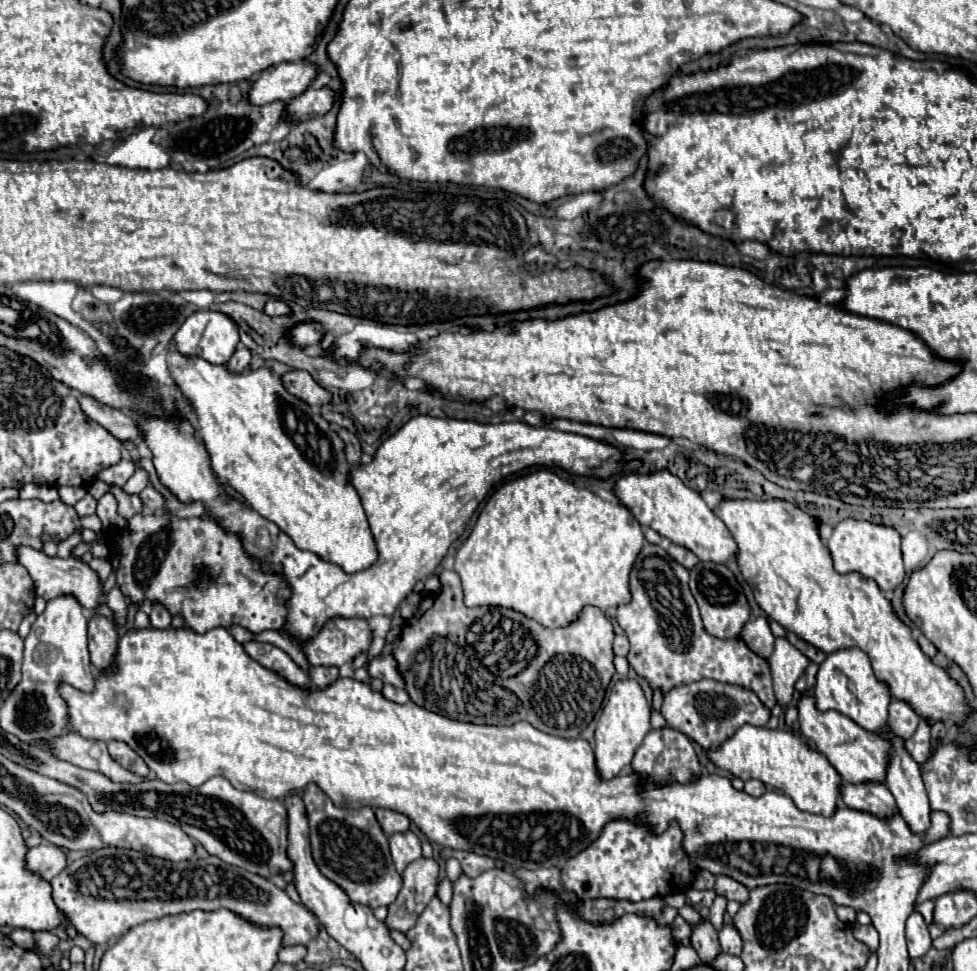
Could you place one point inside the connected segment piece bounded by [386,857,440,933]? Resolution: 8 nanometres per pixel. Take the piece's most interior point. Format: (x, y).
(421, 878)

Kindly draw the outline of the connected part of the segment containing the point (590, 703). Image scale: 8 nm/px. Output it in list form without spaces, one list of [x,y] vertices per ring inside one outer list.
[[[442,569],[438,573],[438,577],[440,577],[440,589],[430,593],[428,599],[424,601],[428,605],[426,607],[422,605],[420,611],[412,619],[406,621],[406,625],[402,629],[402,635],[400,635],[400,641],[394,647],[394,657],[398,661],[400,673],[404,675],[406,691],[410,695],[410,699],[416,705],[420,705],[420,707],[424,707],[428,711],[440,713],[440,715],[444,715],[448,719],[456,719],[456,721],[478,723],[478,725],[502,725],[502,727],[514,725],[518,721],[528,721],[536,729],[546,731],[550,735],[558,735],[558,737],[564,737],[564,739],[578,739],[580,733],[594,719],[596,711],[600,709],[600,705],[604,701],[604,695],[606,695],[606,689],[608,689],[608,683],[610,683],[612,675],[616,673],[614,663],[612,663],[614,661],[614,651],[612,651],[614,629],[612,629],[612,623],[608,621],[608,617],[596,607],[584,607],[582,615],[580,615],[580,619],[576,623],[570,623],[568,627],[562,627],[562,629],[548,629],[548,627],[542,627],[540,623],[536,623],[536,621],[532,621],[532,619],[528,619],[522,613],[512,611],[512,609],[504,609],[504,607],[474,607],[474,609],[468,609],[462,603],[462,587],[460,587],[458,573],[452,571],[452,569]]]

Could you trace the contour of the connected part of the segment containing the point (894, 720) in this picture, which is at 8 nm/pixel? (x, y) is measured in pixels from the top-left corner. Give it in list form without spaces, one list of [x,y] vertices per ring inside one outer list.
[[[892,701],[888,707],[888,723],[876,735],[882,739],[910,739],[920,723],[920,717],[904,701]]]

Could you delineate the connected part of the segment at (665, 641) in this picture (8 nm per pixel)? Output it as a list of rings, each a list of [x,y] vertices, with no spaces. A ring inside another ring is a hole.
[[[648,541],[644,543],[630,573],[632,601],[620,605],[616,615],[620,627],[630,639],[630,667],[644,677],[654,691],[660,689],[662,695],[674,687],[690,685],[700,679],[714,679],[754,691],[758,699],[772,709],[776,697],[772,691],[768,661],[756,655],[742,639],[718,639],[704,629],[688,579],[688,569],[676,563],[662,547]]]

